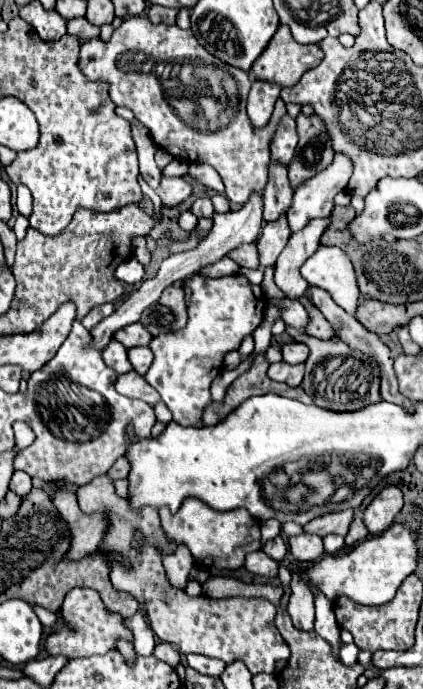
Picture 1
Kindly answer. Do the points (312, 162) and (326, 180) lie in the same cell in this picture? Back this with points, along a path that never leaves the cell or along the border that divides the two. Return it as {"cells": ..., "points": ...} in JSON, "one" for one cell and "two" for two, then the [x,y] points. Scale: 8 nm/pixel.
{"cells":"two","points":[[294,191],[301,185],[304,185],[304,182],[319,174],[324,168],[327,168],[329,163],[333,162],[335,153]]}

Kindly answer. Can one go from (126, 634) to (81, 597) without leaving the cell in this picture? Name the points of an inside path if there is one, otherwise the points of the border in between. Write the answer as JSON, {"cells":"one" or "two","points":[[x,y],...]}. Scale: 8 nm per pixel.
{"cells":"one","points":[[81,609]]}

